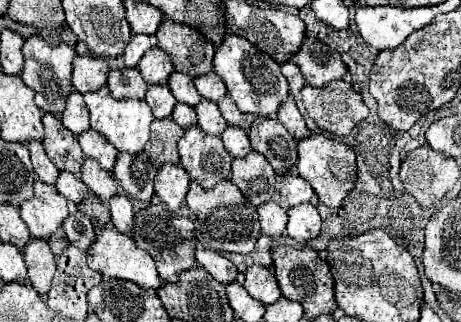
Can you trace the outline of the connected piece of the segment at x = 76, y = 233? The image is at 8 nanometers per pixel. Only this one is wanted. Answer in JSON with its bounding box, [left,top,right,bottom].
[63,212,95,252]

